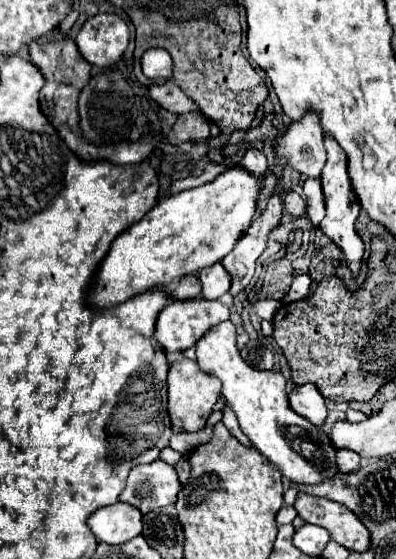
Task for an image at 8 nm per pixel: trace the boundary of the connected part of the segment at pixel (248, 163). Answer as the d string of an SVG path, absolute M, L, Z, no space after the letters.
M249 148L243 156L241 162L237 162L237 166L243 166L249 174L265 174L267 170L267 158L261 150L257 148Z

